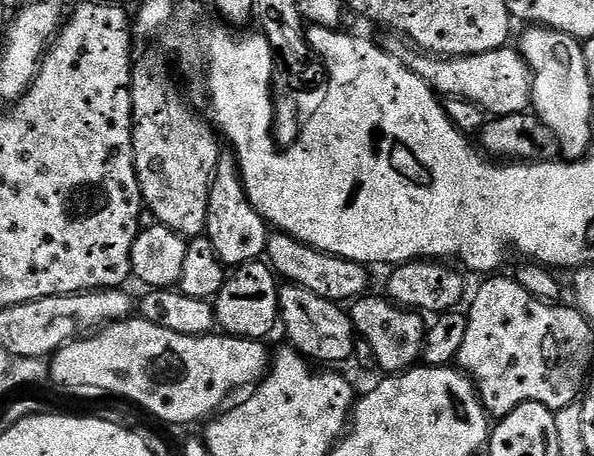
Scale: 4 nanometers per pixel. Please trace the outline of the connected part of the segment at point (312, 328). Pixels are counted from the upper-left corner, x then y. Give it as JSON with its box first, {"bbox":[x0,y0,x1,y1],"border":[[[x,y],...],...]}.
{"bbox":[278,284,356,367],"border":[[[287,284],[278,294],[280,329],[286,332],[291,346],[311,362],[327,361],[334,367],[337,361],[346,361],[355,356],[356,334],[349,312],[339,302],[320,299],[312,291],[301,289],[299,285]]]}

